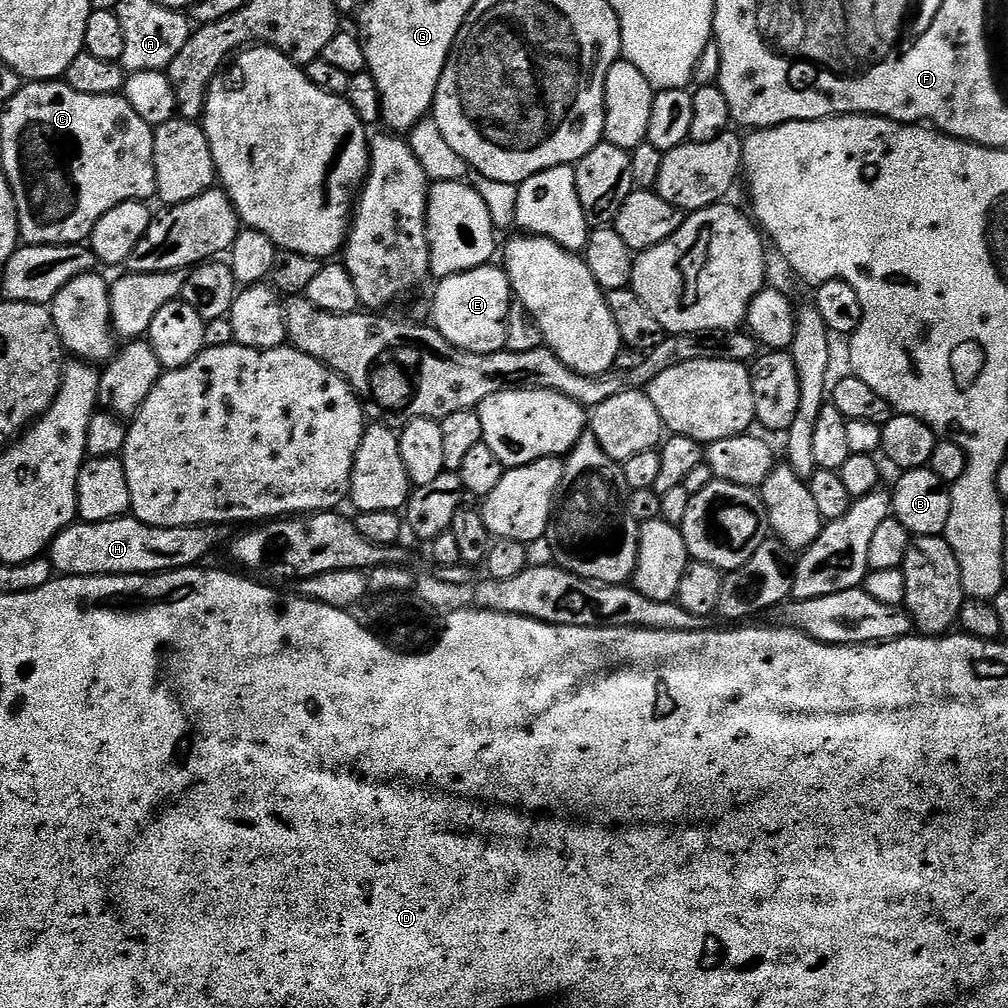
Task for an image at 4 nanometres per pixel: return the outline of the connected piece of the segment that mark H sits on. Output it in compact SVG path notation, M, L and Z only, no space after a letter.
M129 514L119 520L93 524L73 522L52 539L46 555L60 576L151 576L175 568L197 567L229 536L229 529L219 524L163 528L150 526Z

